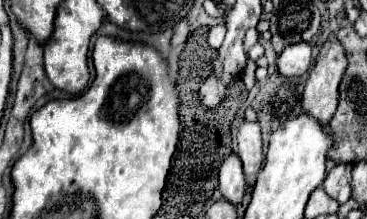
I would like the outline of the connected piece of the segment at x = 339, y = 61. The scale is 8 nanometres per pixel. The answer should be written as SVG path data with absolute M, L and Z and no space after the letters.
M326 41L320 49L318 61L312 67L304 93L302 111L328 125L338 105L338 85L346 71L346 53L338 41Z

